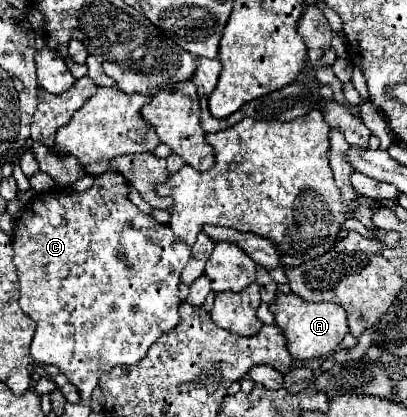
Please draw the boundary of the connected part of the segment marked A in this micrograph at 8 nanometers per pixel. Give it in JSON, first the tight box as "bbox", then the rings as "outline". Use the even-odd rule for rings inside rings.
{"bbox":[270,292,348,360],"outline":[[[278,292],[276,300],[270,304],[270,312],[274,314],[276,326],[284,332],[288,344],[288,352],[292,354],[294,360],[310,360],[310,358],[322,358],[332,354],[342,338],[348,334],[348,324],[346,324],[346,312],[342,306],[332,304],[332,302],[306,302],[294,292]]]}

